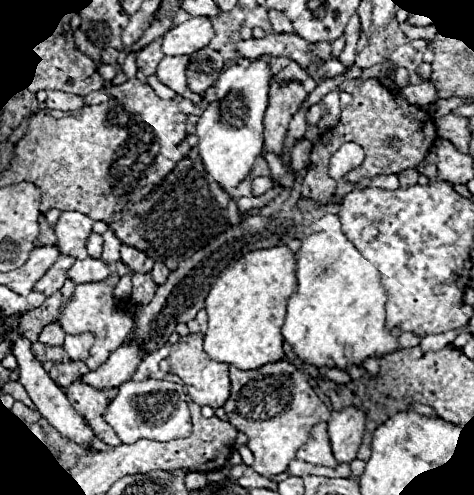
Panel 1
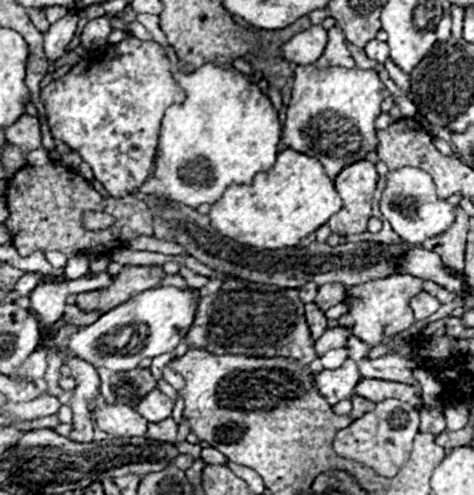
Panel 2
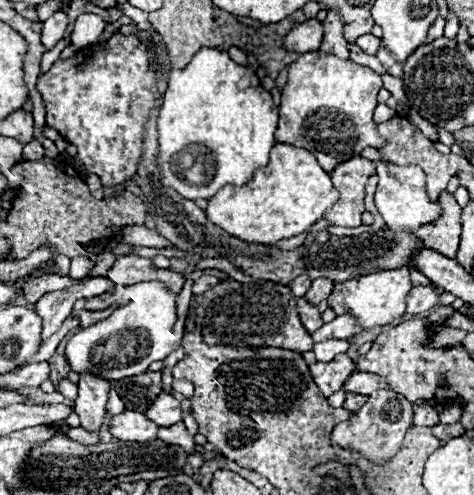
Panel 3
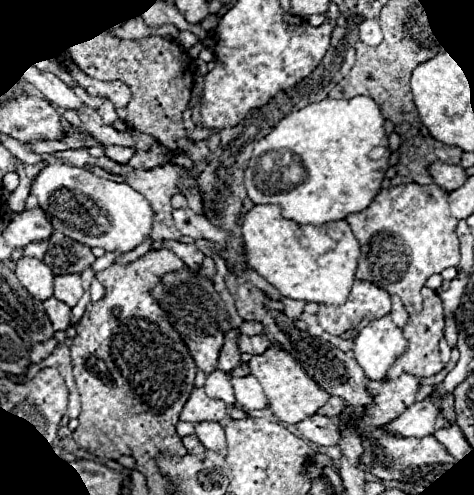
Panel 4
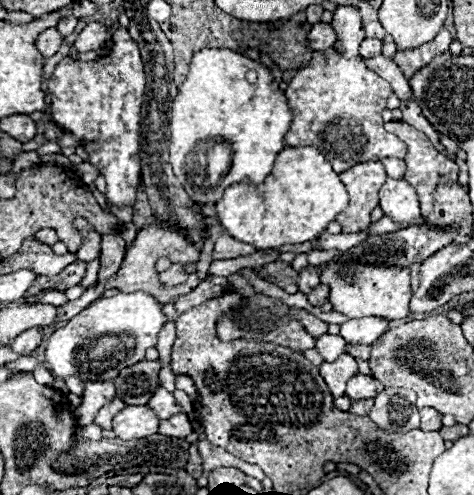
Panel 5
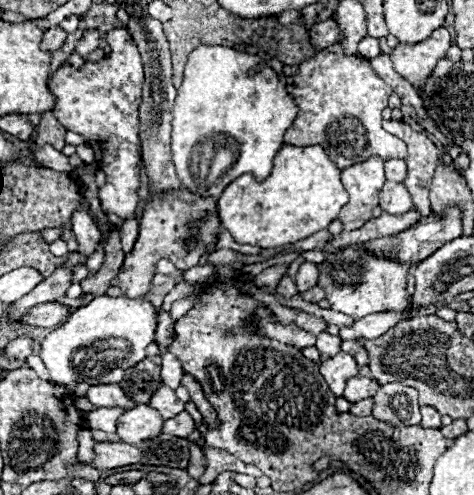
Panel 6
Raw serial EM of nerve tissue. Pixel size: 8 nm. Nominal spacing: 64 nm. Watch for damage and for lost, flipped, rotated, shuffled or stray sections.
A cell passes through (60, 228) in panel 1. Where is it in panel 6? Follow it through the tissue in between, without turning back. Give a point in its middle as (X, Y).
(337, 371)

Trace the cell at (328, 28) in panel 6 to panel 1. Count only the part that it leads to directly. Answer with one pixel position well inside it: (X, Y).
(344, 430)

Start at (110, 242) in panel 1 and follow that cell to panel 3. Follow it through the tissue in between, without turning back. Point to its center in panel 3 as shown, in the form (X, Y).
(347, 327)

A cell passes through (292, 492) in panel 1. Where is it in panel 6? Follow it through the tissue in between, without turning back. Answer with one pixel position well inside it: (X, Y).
(369, 48)

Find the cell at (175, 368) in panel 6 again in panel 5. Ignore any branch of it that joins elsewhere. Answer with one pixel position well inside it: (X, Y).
(167, 377)

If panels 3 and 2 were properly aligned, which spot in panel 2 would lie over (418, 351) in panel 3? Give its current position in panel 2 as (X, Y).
(424, 356)

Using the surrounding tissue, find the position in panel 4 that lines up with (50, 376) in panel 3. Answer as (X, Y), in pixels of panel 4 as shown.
(19, 177)

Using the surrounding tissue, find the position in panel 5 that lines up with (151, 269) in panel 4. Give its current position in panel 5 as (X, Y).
(199, 328)

